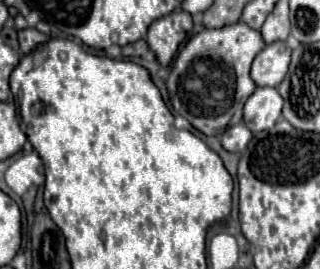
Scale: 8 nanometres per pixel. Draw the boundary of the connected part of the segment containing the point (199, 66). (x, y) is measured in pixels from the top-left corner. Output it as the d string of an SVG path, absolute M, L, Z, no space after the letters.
M237 22L219 30L203 30L189 38L179 52L171 74L167 78L167 90L175 112L189 120L191 126L203 134L211 130L225 130L231 120L241 114L247 96L257 88L249 76L253 58L265 48L261 34L249 28L245 22Z

